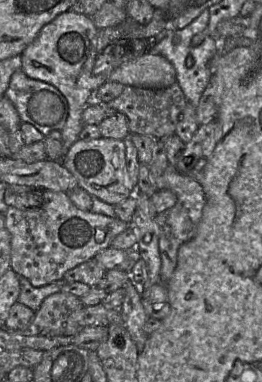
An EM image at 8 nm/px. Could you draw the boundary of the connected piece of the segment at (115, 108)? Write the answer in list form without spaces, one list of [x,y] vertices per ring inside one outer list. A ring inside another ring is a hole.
[[[177,82],[165,89],[125,86],[120,96],[105,104],[105,113],[106,117],[123,119],[131,135],[147,135],[163,140],[175,133],[186,104],[187,100]]]

